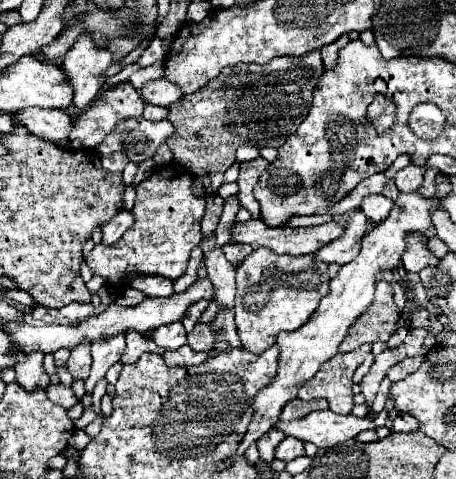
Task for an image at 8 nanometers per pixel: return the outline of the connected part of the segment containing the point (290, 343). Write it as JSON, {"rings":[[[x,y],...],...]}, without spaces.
{"rings":[[[418,192],[414,194],[400,194],[398,200],[394,202],[394,208],[390,210],[388,218],[380,222],[374,230],[370,230],[364,240],[362,240],[362,250],[360,254],[344,264],[338,272],[336,278],[330,280],[330,292],[320,300],[318,310],[310,316],[310,322],[302,326],[302,330],[278,334],[276,344],[280,348],[278,356],[278,372],[274,380],[264,386],[256,396],[254,396],[254,416],[248,426],[248,432],[244,434],[242,442],[238,444],[236,458],[240,458],[252,442],[256,442],[262,434],[266,434],[270,428],[274,428],[274,422],[278,422],[282,408],[286,402],[294,400],[298,396],[298,388],[308,382],[308,378],[314,378],[314,374],[320,370],[320,366],[330,360],[334,354],[338,354],[338,346],[344,340],[348,328],[356,322],[356,318],[368,310],[368,306],[374,300],[374,286],[376,286],[376,274],[378,270],[386,268],[392,270],[394,266],[400,264],[402,252],[406,248],[406,236],[410,232],[422,232],[426,234],[432,228],[430,222],[430,212],[428,208],[432,206],[432,200],[422,198]]]}

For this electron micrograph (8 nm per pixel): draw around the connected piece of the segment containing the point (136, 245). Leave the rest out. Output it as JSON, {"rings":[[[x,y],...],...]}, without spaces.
{"rings":[[[160,166],[156,168],[138,188],[134,226],[112,246],[94,246],[84,258],[96,276],[106,278],[118,286],[126,274],[158,274],[170,280],[178,280],[188,264],[194,244],[200,244],[200,222],[206,210],[206,198],[192,192],[194,176],[182,166]]]}

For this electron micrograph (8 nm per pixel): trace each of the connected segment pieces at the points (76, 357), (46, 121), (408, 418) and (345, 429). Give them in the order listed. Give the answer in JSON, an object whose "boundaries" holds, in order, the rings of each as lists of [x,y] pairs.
{"boundaries":[[[[90,342],[78,344],[72,350],[72,354],[70,354],[70,358],[68,358],[66,364],[68,364],[68,370],[70,370],[70,374],[72,374],[74,380],[78,380],[78,378],[86,380],[88,378],[88,372],[90,372],[90,364],[92,364],[92,358],[90,358]]],[[[18,110],[18,114],[12,114],[12,124],[22,124],[34,136],[52,140],[54,144],[70,144],[68,134],[72,130],[72,120],[64,110]]],[[[400,414],[394,420],[392,432],[414,432],[414,430],[418,430],[418,420],[412,414]]],[[[320,410],[302,420],[278,422],[276,428],[298,440],[308,440],[318,448],[332,448],[340,442],[354,440],[364,430],[374,430],[376,424],[370,418],[358,418],[354,414],[340,416],[332,410]]]]}

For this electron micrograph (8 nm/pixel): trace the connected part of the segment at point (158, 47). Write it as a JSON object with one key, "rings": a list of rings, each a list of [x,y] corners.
{"rings":[[[154,38],[152,42],[150,42],[150,46],[142,52],[142,56],[138,58],[138,66],[140,68],[146,68],[146,66],[150,66],[150,64],[154,64],[154,62],[162,62],[166,58],[166,50],[162,50],[162,40],[160,38]]]}

